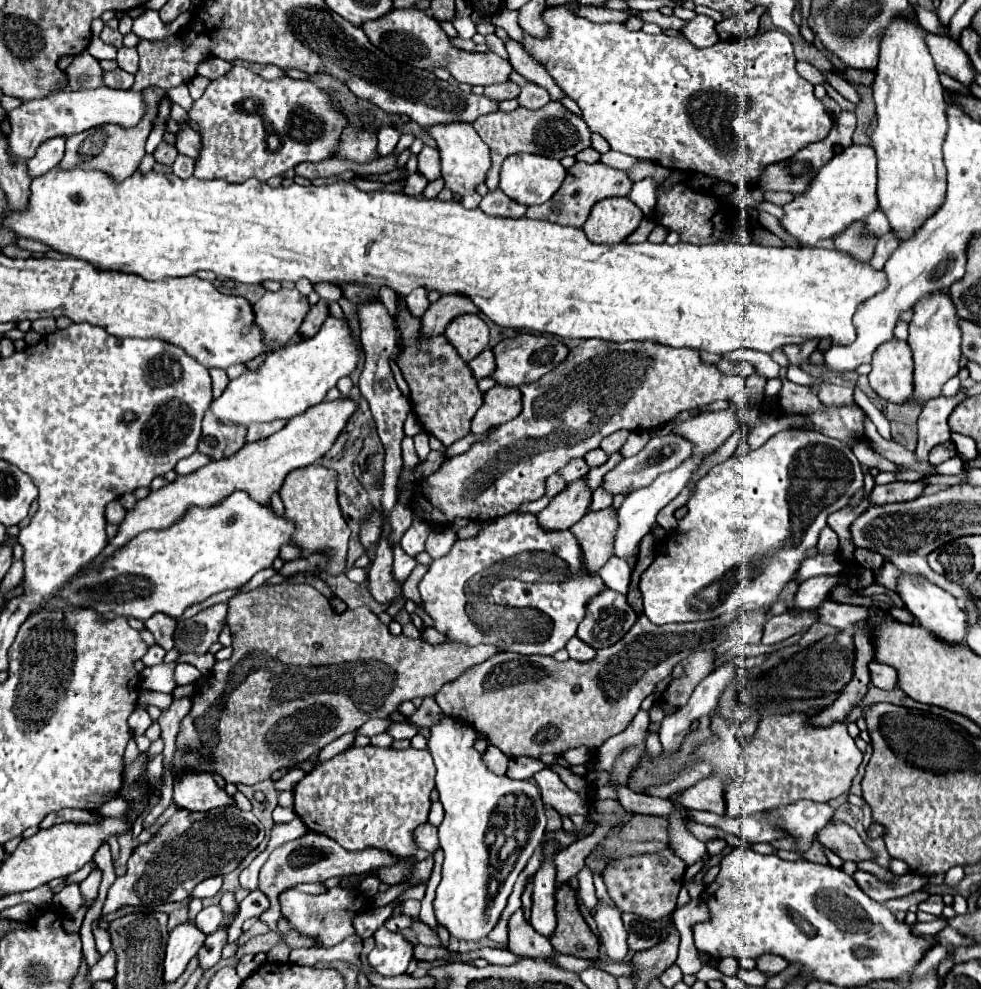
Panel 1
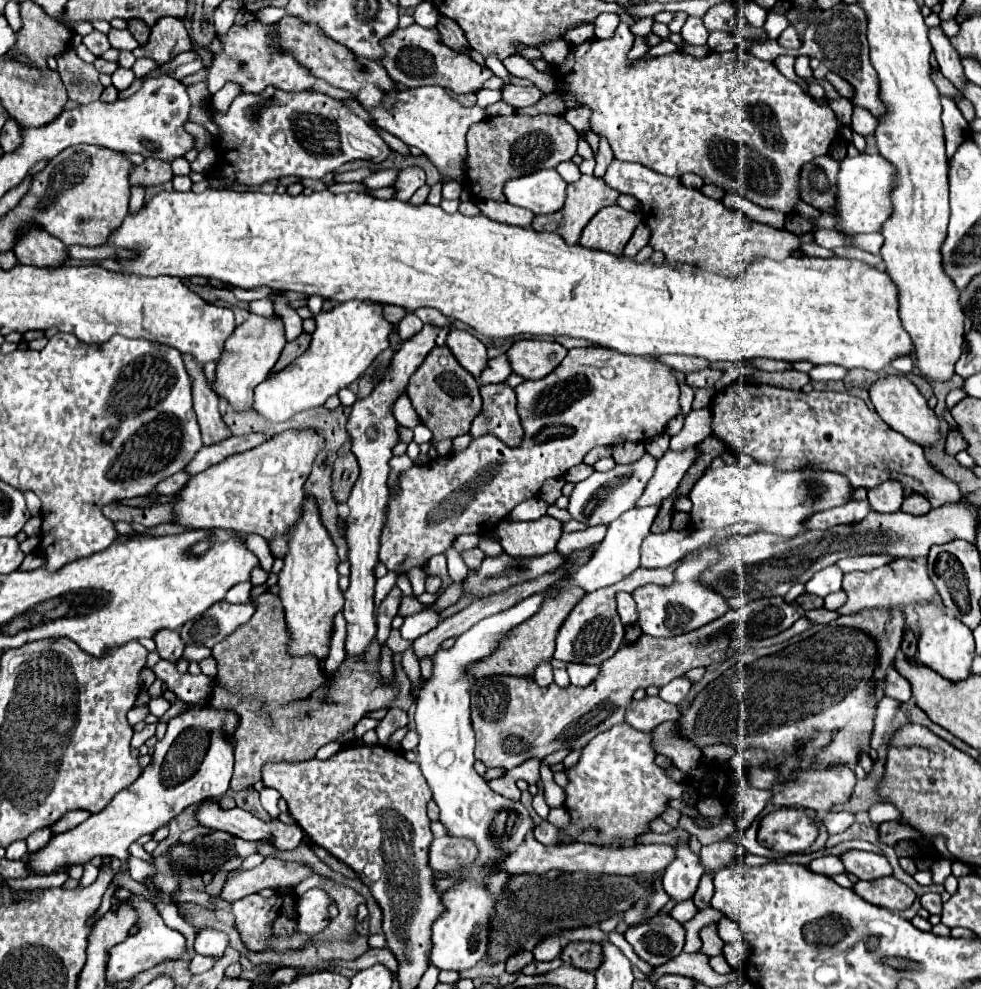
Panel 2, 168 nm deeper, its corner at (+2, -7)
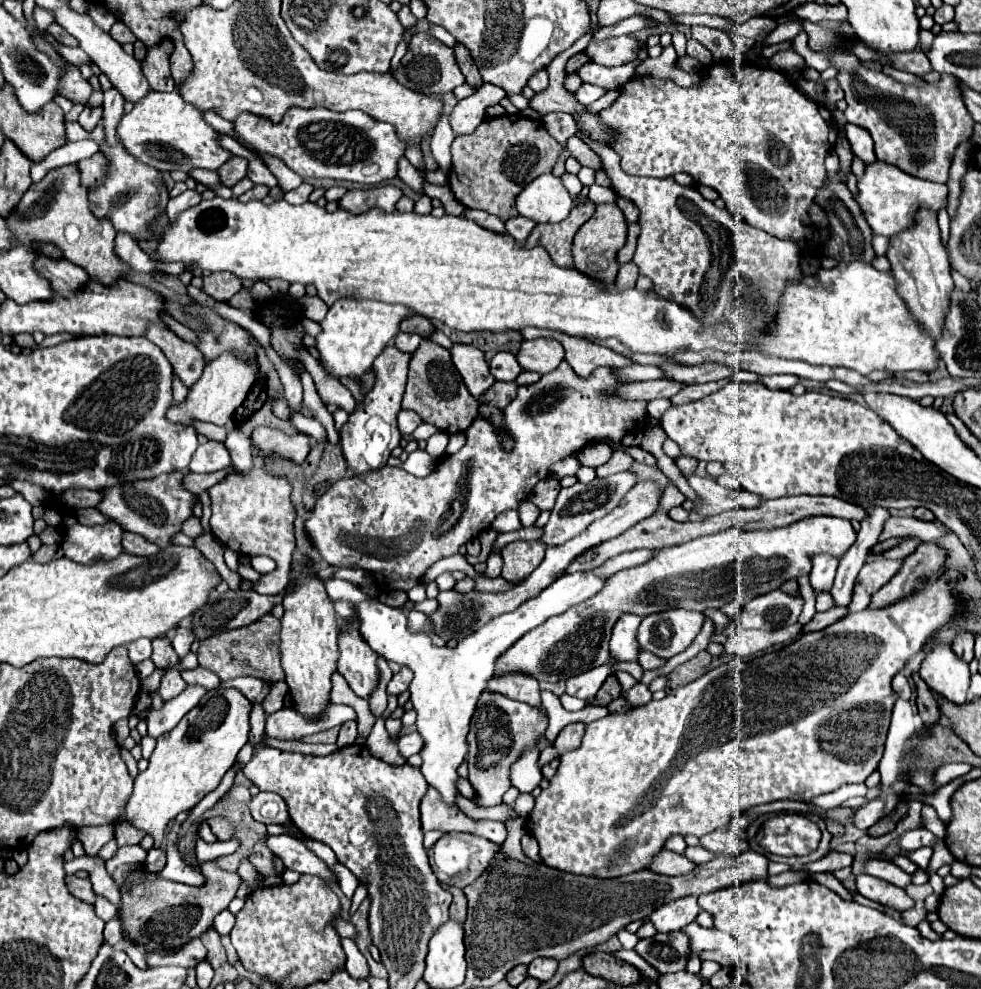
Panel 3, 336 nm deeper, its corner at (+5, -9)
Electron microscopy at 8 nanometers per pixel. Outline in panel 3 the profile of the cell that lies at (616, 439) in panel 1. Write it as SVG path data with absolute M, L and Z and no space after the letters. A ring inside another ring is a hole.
M568 456L568 458L560 460L560 462L556 462L556 464L554 464L550 470L552 470L552 476L560 480L560 478L564 478L564 476L576 474L580 466L582 466L582 464L580 464L580 460L578 460L578 458L574 458L574 456Z

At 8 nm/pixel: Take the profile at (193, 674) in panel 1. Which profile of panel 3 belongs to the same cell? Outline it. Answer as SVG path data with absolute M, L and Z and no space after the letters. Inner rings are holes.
M180 626L180 628L176 630L176 636L172 638L172 646L174 646L174 650L176 650L176 654L178 654L180 658L184 658L184 656L190 652L192 642L194 642L194 634L190 632L188 626Z

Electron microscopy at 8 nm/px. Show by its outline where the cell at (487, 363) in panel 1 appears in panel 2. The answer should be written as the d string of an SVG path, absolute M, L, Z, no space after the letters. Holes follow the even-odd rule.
M497 356L497 358L491 358L487 368L483 370L481 374L481 384L497 384L497 382L505 382L511 374L511 366L509 366L509 360L507 356Z

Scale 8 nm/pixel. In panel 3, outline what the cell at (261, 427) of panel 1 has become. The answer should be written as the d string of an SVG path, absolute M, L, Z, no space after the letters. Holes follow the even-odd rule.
M208 440L206 444L198 446L198 450L192 456L190 472L218 472L232 464L230 452L224 442Z

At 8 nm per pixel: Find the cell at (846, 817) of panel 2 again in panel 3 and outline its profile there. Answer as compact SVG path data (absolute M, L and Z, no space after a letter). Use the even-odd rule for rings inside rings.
M870 800L866 806L854 810L852 816L850 816L850 820L860 830L868 830L872 824L876 824L882 818L882 814L884 814L884 802Z

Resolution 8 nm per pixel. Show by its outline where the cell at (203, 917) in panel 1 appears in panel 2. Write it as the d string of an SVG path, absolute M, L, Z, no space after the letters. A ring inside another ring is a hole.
M203 928L195 938L195 952L201 956L221 958L227 948L227 934Z

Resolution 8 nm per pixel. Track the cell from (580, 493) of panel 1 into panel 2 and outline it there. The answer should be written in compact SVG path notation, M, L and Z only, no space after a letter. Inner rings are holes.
M549 516L531 522L501 522L495 532L509 556L533 558L555 550L561 536L561 522Z

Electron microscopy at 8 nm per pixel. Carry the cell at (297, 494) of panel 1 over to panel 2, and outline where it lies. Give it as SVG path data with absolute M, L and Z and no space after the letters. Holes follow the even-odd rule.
M307 498L303 504L303 514L291 530L285 568L279 572L277 582L277 594L283 602L285 626L289 634L287 650L291 656L315 656L319 662L327 660L333 618L343 608L343 592L337 586L337 564L337 550L321 524L317 504Z

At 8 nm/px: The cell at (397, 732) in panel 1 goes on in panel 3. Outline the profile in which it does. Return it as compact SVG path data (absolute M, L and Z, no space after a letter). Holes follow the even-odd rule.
M412 732L412 734L404 734L400 740L398 740L398 750L404 758L412 756L412 754L418 754L422 748L422 738L418 736L418 732Z

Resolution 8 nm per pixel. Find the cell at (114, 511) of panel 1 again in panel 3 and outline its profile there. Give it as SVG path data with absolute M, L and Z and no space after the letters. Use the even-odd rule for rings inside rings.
M124 532L124 542L122 542L122 548L128 552L128 554L154 554L158 552L160 548L156 544L152 544L150 540L146 540L144 536L140 534L132 534L132 532Z

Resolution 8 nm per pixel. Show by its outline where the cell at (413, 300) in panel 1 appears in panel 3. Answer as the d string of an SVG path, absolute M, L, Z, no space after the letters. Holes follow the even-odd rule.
M398 332L394 338L396 348L400 348L402 352L414 352L420 342L422 342L420 334L408 334L408 332Z

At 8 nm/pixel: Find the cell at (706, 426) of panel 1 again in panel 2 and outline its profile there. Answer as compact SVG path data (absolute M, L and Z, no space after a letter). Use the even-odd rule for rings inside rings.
M695 446L685 452L679 452L679 454L667 450L667 454L657 462L657 470L653 472L653 478L647 482L647 486L635 506L645 508L645 506L661 504L677 488L677 484L685 476L687 468L695 462L695 458L697 458Z

